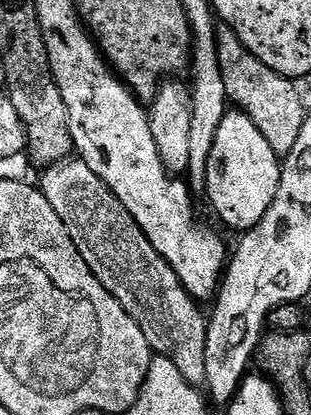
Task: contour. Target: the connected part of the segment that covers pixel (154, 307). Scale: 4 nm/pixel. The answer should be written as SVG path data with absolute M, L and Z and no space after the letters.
M68 158L42 169L41 190L49 198L49 206L57 210L57 218L65 222L73 246L85 258L85 266L93 270L97 282L105 286L121 302L121 306L141 326L145 342L156 356L170 356L171 361L196 386L205 382L205 334L207 316L200 305L181 286L177 274L145 238L141 226L133 222L133 214L121 206L117 194L105 186L84 160Z

